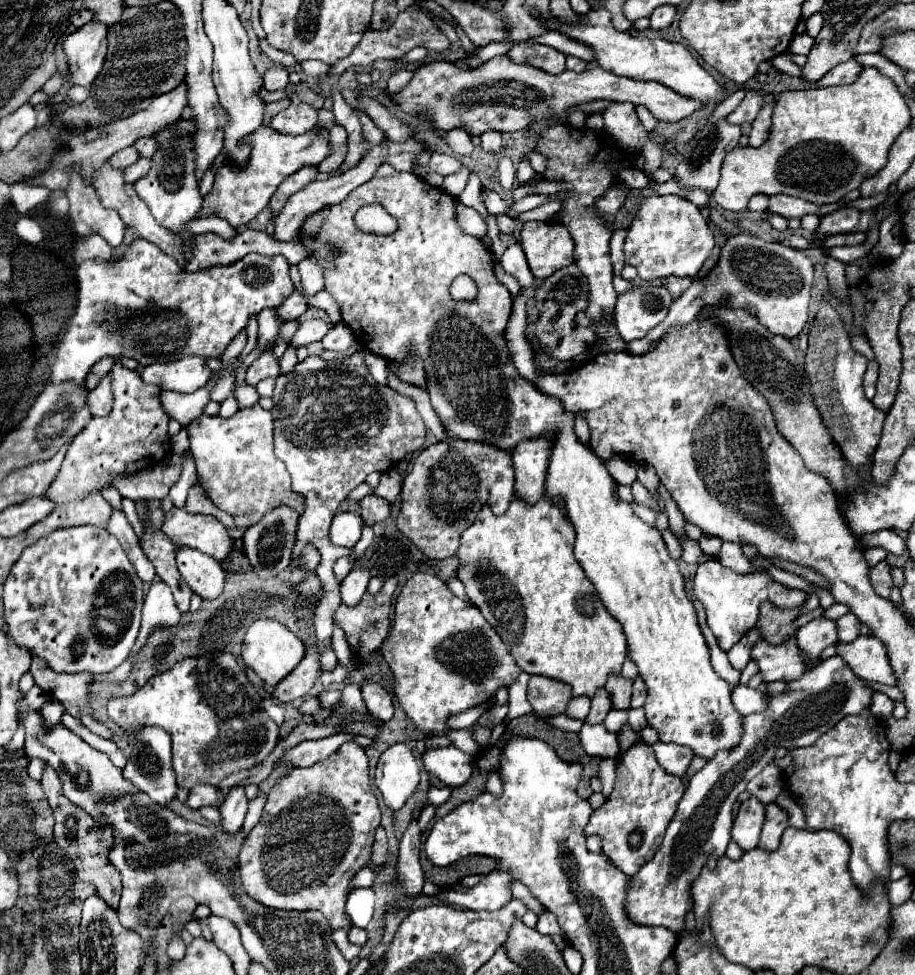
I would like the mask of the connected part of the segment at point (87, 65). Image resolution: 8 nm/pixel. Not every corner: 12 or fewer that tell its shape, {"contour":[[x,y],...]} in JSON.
{"contour":[[87,23],[63,39],[73,85],[103,67],[107,25]]}

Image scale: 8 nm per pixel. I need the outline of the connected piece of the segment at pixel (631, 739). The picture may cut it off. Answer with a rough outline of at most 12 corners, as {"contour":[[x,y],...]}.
{"contour":[[629,725],[617,733],[623,755],[641,733],[635,733]]}

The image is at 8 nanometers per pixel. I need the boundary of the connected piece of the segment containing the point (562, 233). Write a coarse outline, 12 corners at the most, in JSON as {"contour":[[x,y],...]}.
{"contour":[[525,221],[521,247],[531,273],[545,279],[573,265],[565,225]]}

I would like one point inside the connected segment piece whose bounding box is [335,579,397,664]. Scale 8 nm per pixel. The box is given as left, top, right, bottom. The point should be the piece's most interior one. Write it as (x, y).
(365, 625)

